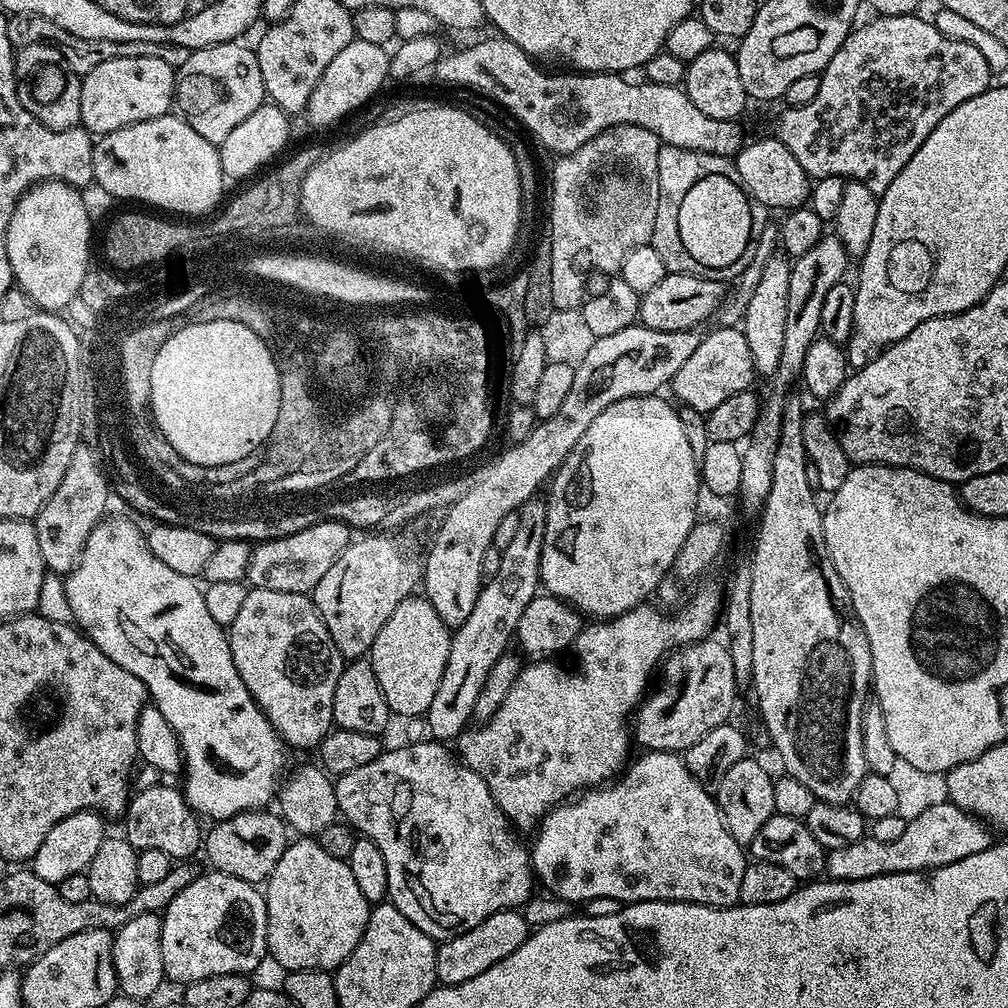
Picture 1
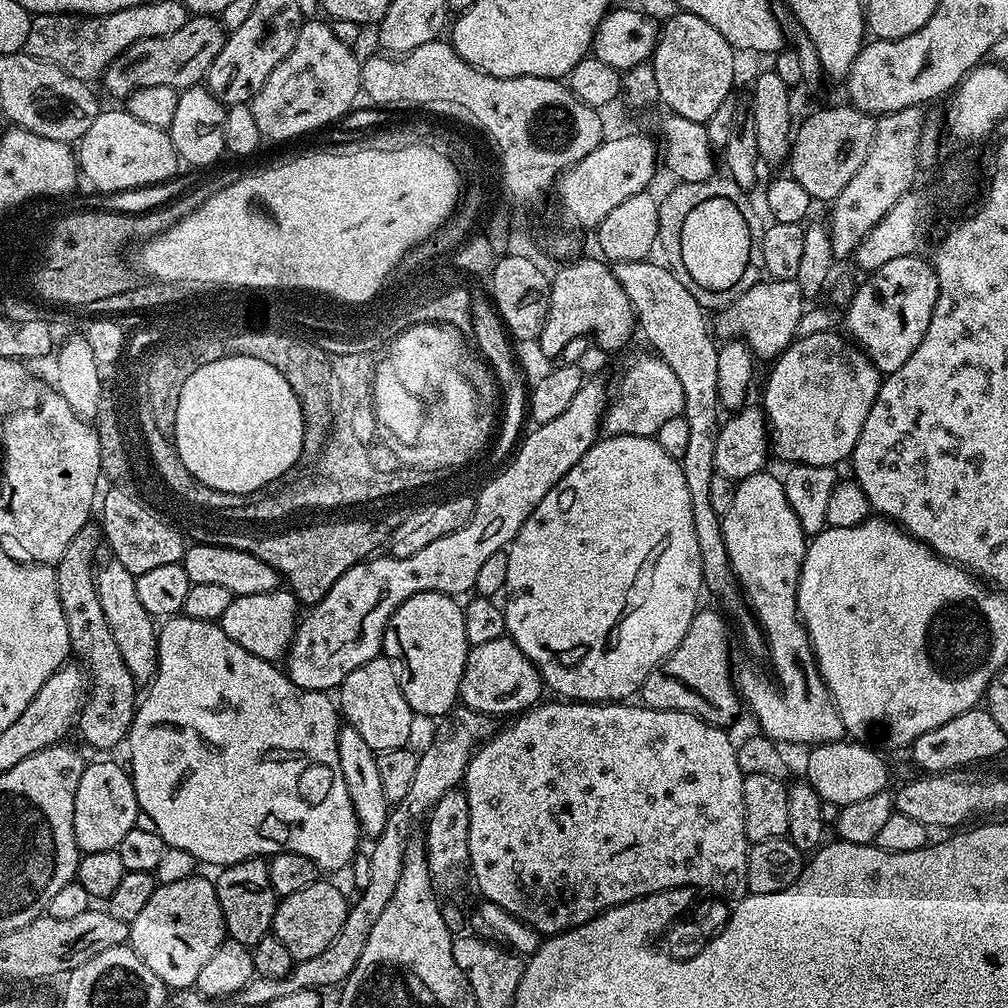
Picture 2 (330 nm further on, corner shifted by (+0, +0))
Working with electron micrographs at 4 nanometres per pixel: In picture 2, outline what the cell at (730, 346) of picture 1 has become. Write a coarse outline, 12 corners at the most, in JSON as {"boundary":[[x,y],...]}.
{"boundary":[[640,356],[604,409],[610,436],[651,436],[683,410],[667,362]]}

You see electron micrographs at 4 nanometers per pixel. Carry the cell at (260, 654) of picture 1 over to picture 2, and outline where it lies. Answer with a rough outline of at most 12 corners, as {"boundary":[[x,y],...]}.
{"boundary":[[287,590],[233,596],[218,623],[242,650],[285,659],[298,601]]}

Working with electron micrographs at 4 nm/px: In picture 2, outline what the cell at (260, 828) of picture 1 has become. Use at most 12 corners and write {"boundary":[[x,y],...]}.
{"boundary":[[260,858],[219,869],[227,939],[252,949],[278,903]]}

